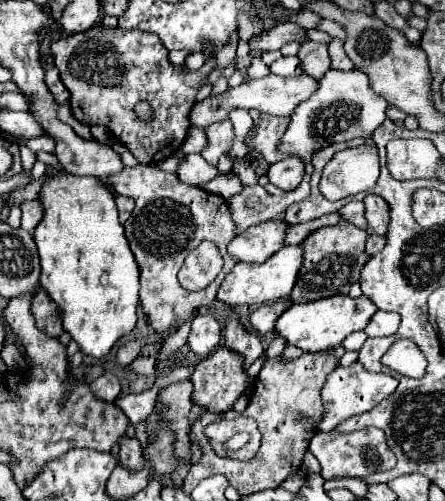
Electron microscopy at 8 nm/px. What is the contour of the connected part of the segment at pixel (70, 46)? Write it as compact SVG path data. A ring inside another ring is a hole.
M96 24L88 32L80 32L76 36L64 36L52 44L54 66L60 72L64 86L70 92L70 110L74 118L86 126L106 126L116 140L120 140L140 164L162 162L168 156L180 150L188 128L190 128L190 110L194 106L196 92L200 90L200 82L214 70L216 58L206 60L206 64L198 72L186 72L184 66L172 66L168 62L168 50L160 42L156 34L142 30L122 30L122 28L106 28ZM140 100L148 100L154 108L154 120L150 124L142 122L134 114L134 104Z

